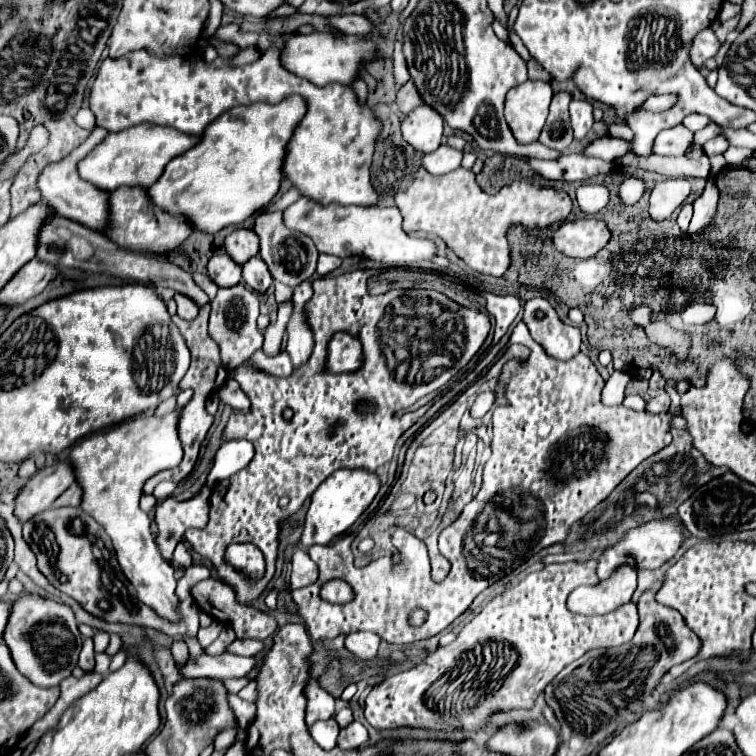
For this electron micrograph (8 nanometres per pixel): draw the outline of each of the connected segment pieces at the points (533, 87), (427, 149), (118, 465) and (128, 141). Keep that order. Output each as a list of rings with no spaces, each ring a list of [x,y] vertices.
[[[530,79],[508,91],[504,115],[518,143],[538,141],[552,95],[550,83]]]
[[[420,105],[414,111],[410,111],[400,125],[404,141],[420,153],[432,153],[440,147],[442,129],[442,117],[428,105]]]
[[[176,409],[164,417],[140,415],[126,419],[108,431],[100,431],[82,439],[78,445],[72,447],[72,453],[68,457],[74,465],[76,481],[84,489],[84,499],[80,507],[88,515],[92,515],[110,535],[122,573],[134,585],[138,599],[154,609],[158,617],[170,623],[180,621],[180,601],[174,593],[174,569],[160,557],[154,535],[150,531],[152,517],[138,507],[138,501],[146,479],[164,469],[172,469],[182,461],[178,417],[180,411]]]
[[[142,123],[138,127],[130,127],[120,133],[110,133],[100,145],[96,145],[86,155],[86,159],[78,163],[78,173],[84,181],[90,181],[92,185],[104,191],[114,191],[120,185],[150,187],[162,175],[166,163],[186,153],[188,147],[194,147],[194,143],[198,143],[198,139],[200,137],[196,135],[182,135],[172,127]]]

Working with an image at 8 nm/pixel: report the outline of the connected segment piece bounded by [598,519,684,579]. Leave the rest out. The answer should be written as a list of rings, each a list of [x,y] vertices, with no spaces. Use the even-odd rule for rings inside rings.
[[[660,519],[660,521],[650,521],[638,529],[632,529],[624,535],[624,539],[610,547],[602,557],[600,557],[600,563],[598,563],[598,579],[608,579],[610,573],[618,567],[618,565],[632,565],[632,567],[646,567],[646,569],[656,569],[660,567],[662,563],[666,563],[668,559],[672,559],[678,551],[678,547],[682,545],[682,533],[680,533],[680,527],[676,521],[672,519]]]

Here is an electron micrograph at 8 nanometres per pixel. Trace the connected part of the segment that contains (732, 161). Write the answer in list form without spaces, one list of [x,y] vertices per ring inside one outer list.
[[[730,146],[724,153],[724,159],[728,165],[736,165],[736,163],[742,163],[745,159],[752,157],[752,154],[753,151],[748,148]]]

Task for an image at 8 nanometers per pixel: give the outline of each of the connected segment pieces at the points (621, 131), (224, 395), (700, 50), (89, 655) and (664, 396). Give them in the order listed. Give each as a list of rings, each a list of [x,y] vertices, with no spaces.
[[[611,123],[607,124],[607,131],[608,131],[608,125],[614,125],[614,127],[610,127],[610,131],[612,131],[613,137],[626,139],[628,143],[632,143],[632,139],[634,139],[634,133],[628,129],[628,126],[626,124],[617,124],[617,123]]]
[[[230,381],[228,385],[224,385],[218,395],[232,409],[238,409],[238,411],[248,411],[250,409],[250,399],[244,395],[244,391],[240,389],[240,385],[236,381]]]
[[[704,29],[700,31],[694,39],[692,39],[692,47],[690,47],[690,61],[700,69],[702,63],[710,57],[714,57],[720,49],[720,43],[714,35],[712,29]]]
[[[84,639],[82,643],[82,651],[78,657],[78,667],[84,671],[92,671],[94,669],[94,645],[92,639]]]
[[[666,392],[656,394],[646,401],[646,413],[662,413],[662,411],[668,411],[669,407],[670,397]]]

